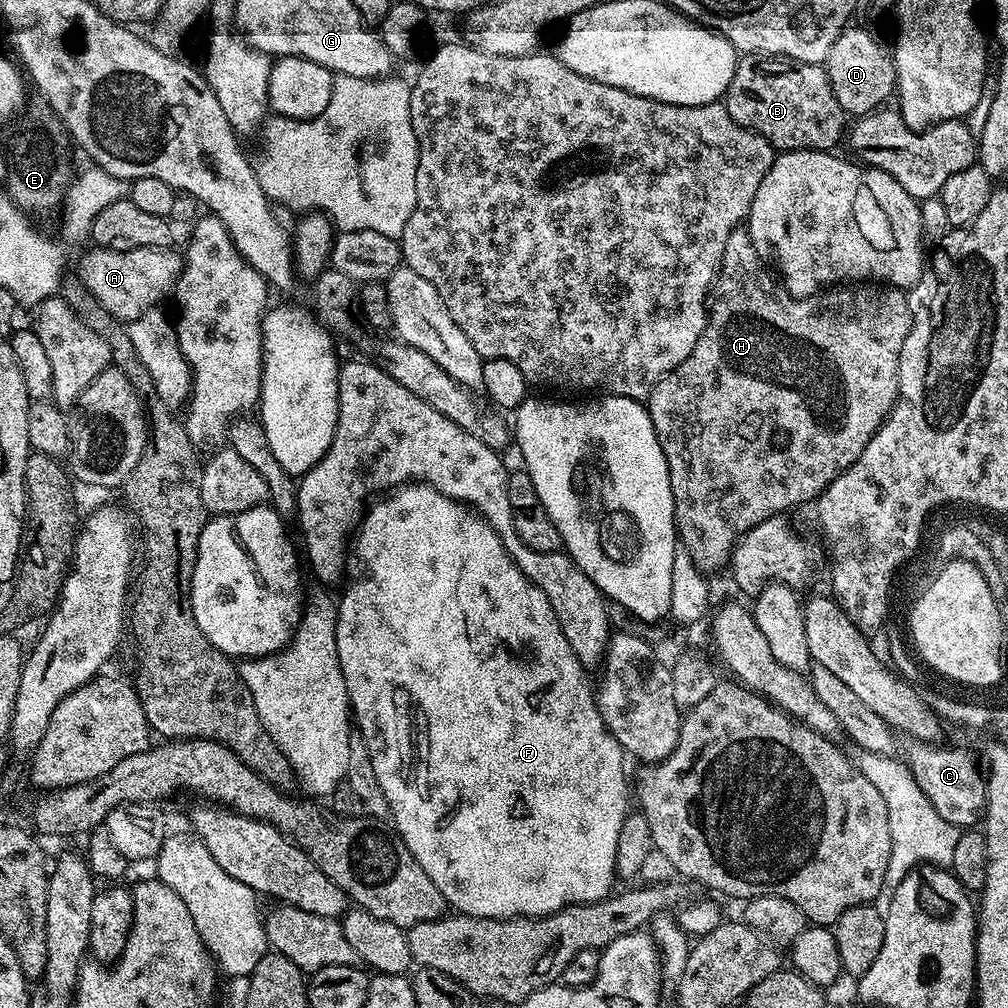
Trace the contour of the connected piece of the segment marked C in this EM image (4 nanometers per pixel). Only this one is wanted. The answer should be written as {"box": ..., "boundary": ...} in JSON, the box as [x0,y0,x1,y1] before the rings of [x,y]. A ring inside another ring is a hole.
{"box":[906,742,988,829],"boundary":[[[919,742],[909,745],[906,763],[918,786],[922,786],[922,794],[930,798],[930,804],[938,810],[938,814],[942,814],[942,818],[955,828],[975,829],[988,811],[988,785],[981,765],[979,768],[975,758],[964,748],[944,748]]]}

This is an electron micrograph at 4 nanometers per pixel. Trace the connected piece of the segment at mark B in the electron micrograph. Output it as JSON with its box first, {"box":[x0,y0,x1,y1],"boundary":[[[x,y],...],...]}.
{"box":[726,54,846,150],"boundary":[[[744,54],[737,59],[734,78],[726,93],[726,107],[730,118],[743,128],[748,128],[757,136],[766,138],[776,150],[832,150],[839,142],[840,135],[845,135],[846,113],[838,106],[834,90],[819,63],[808,58],[789,58],[787,56],[770,56]]]}

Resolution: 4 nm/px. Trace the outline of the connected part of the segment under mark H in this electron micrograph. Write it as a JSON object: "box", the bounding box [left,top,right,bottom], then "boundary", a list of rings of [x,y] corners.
{"box":[646,227,912,574],"boundary":[[[747,227],[735,228],[720,259],[720,271],[714,281],[714,299],[710,304],[708,322],[704,325],[690,358],[686,358],[686,362],[679,364],[674,371],[666,373],[653,386],[646,401],[648,418],[656,431],[656,442],[662,446],[664,463],[670,474],[675,535],[683,551],[690,554],[697,568],[705,574],[718,571],[723,564],[725,567],[731,561],[736,543],[751,528],[766,522],[772,516],[787,513],[787,508],[796,508],[807,500],[815,501],[821,492],[828,489],[830,482],[834,482],[836,476],[857,463],[862,450],[866,450],[872,435],[887,420],[900,395],[900,355],[912,325],[912,311],[907,295],[901,289],[864,282],[859,286],[832,286],[817,295],[800,300],[785,290],[783,283],[776,281],[775,284],[772,281],[773,273],[764,272],[764,268],[765,261],[757,254],[754,242],[748,237]]]}

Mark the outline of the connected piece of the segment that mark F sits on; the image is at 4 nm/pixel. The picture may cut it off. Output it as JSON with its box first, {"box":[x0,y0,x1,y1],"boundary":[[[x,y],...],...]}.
{"box":[336,487,630,918],"boundary":[[[401,487],[367,509],[358,528],[360,541],[357,544],[355,541],[354,548],[360,551],[368,567],[368,577],[345,590],[344,597],[338,600],[336,614],[338,662],[346,682],[350,712],[370,750],[378,786],[382,786],[382,794],[386,794],[391,823],[406,842],[410,854],[414,854],[422,870],[426,870],[430,882],[438,886],[445,901],[451,907],[453,904],[457,913],[493,918],[535,918],[559,912],[577,902],[605,899],[613,891],[611,880],[617,879],[616,830],[630,812],[624,805],[624,787],[627,784],[629,787],[630,780],[624,777],[626,753],[610,738],[608,727],[600,719],[599,707],[594,706],[598,696],[593,681],[592,684],[584,681],[585,669],[577,665],[576,655],[568,651],[568,643],[560,623],[552,615],[550,602],[542,590],[534,587],[526,574],[520,572],[519,566],[513,564],[498,534],[484,517],[469,505],[443,496],[436,488],[412,487]]]}

